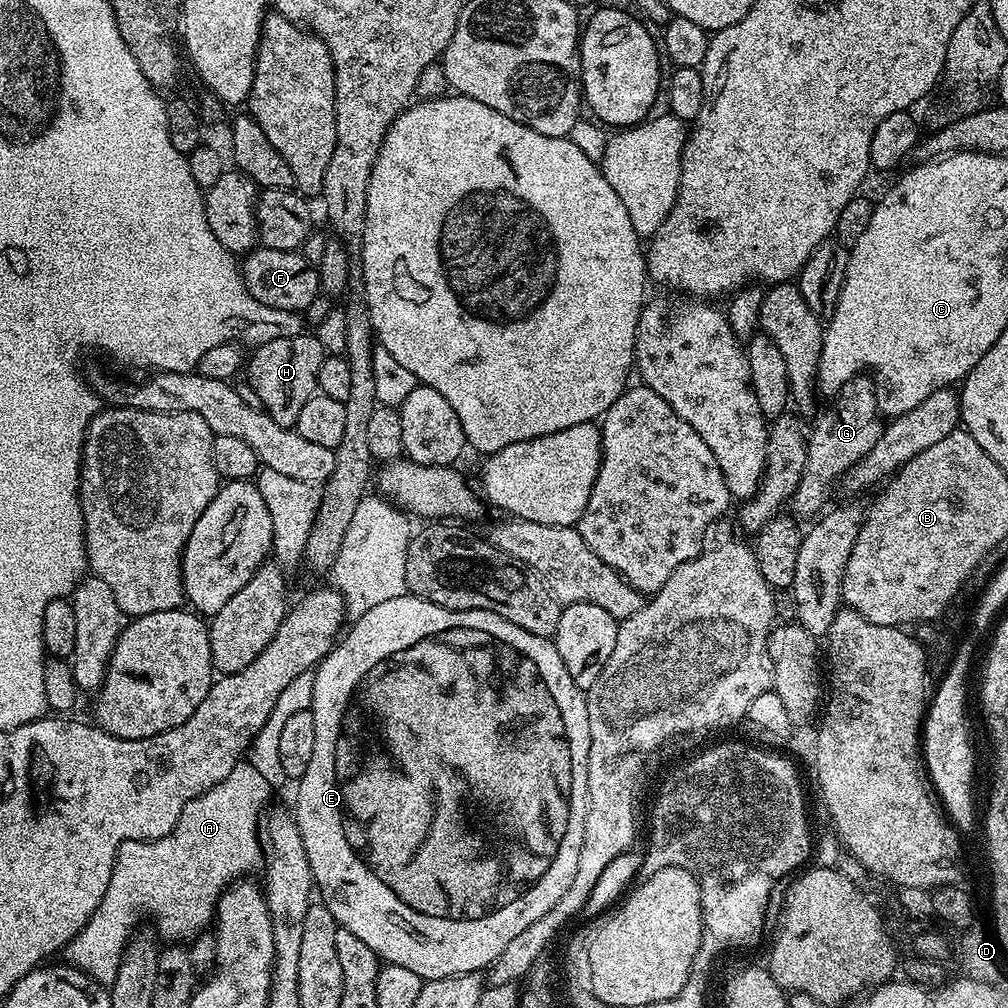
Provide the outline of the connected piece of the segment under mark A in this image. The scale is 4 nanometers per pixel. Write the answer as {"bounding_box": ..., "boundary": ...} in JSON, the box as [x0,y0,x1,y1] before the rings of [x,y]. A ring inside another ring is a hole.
{"bounding_box":[67,762,274,986],"boundary":[[[241,762],[218,786],[186,802],[186,810],[182,810],[170,834],[157,840],[122,842],[110,874],[110,886],[106,886],[106,894],[102,894],[102,902],[98,902],[98,910],[94,910],[88,924],[68,944],[67,963],[85,972],[95,983],[110,986],[121,961],[118,949],[123,950],[132,939],[136,923],[149,915],[160,924],[168,911],[176,912],[176,917],[164,924],[165,941],[191,941],[198,927],[187,920],[188,912],[196,912],[200,920],[215,917],[216,901],[225,888],[261,867],[259,830],[266,812],[264,803],[271,796],[274,790],[266,778],[252,764]],[[135,880],[136,888],[132,885]]]}

